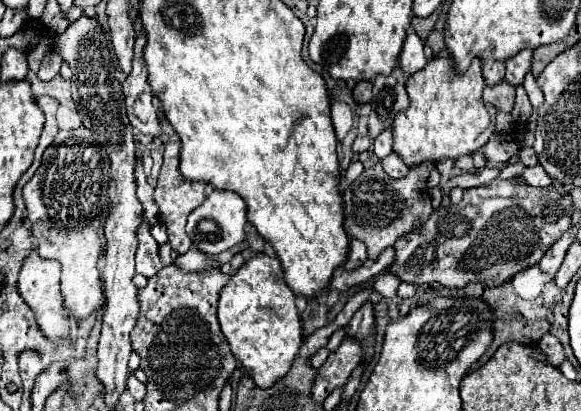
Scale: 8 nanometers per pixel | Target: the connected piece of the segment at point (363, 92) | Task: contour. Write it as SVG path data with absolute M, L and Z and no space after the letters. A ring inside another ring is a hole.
M362 80L362 82L358 82L356 86L354 86L354 100L358 102L358 104L366 104L366 102L370 102L370 98L372 98L372 82L370 80Z

